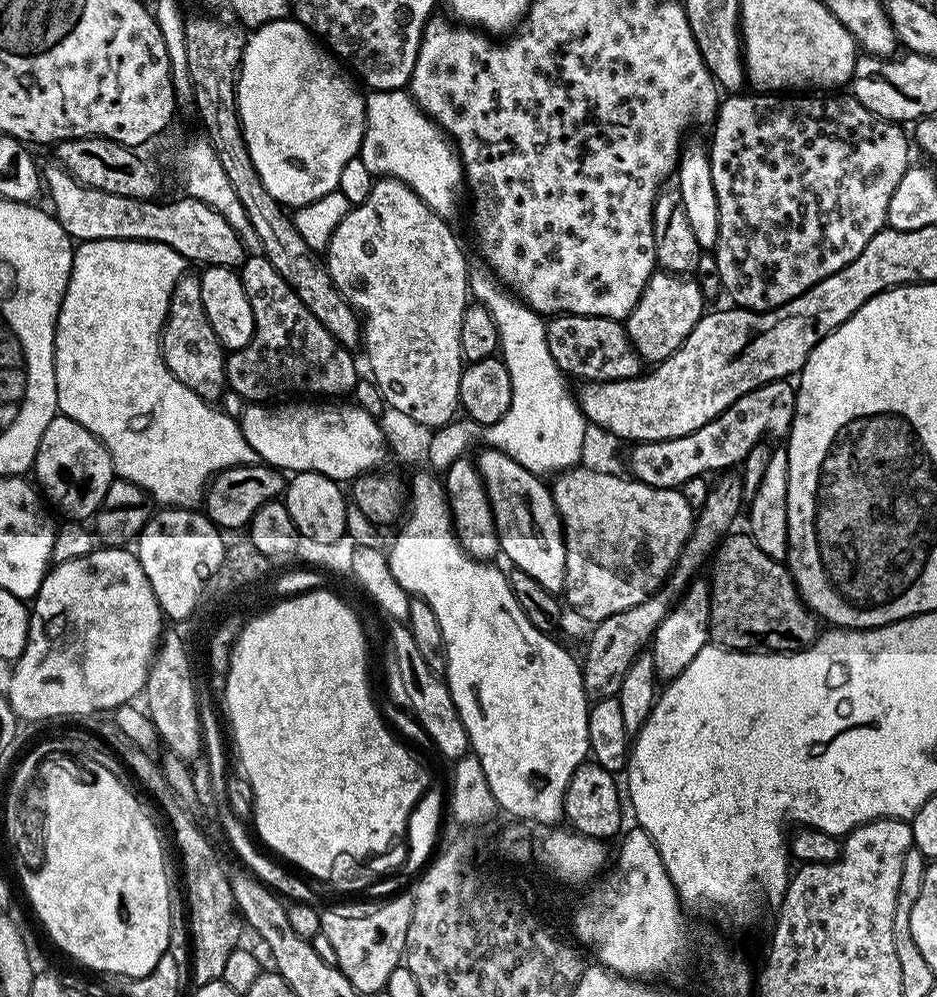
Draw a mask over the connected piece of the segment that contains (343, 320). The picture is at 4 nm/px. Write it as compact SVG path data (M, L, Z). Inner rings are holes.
M189 15L184 21L192 99L194 109L204 123L203 135L214 154L218 154L218 162L222 162L222 170L226 170L226 178L230 186L234 186L234 194L238 194L246 210L246 218L250 218L250 226L254 226L254 234L258 234L260 252L270 262L270 266L274 266L274 270L286 278L290 290L302 298L306 310L310 310L310 314L314 314L314 318L326 326L328 333L340 345L349 350L359 349L362 344L362 320L357 309L336 289L328 273L327 263L314 249L306 246L306 238L298 234L295 219L284 205L272 197L270 190L262 186L262 178L258 170L254 170L236 105L236 77L240 75L246 32L239 23L231 23L227 24L216 16Z

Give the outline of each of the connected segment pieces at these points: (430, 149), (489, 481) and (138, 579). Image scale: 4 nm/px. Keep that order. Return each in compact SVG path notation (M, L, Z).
M407 91L367 93L364 101L364 137L358 159L366 162L366 170L370 170L373 177L400 180L410 186L410 190L414 190L414 194L418 194L418 198L422 198L422 202L426 202L426 206L430 206L430 210L434 210L439 216L452 218L455 214L456 199L460 196L460 183L463 185L466 180L464 166L452 141L436 125L436 121L431 120L416 105Z
M484 446L479 452L480 457L475 457L474 463L492 507L502 556L512 563L515 571L530 574L538 586L546 586L546 590L557 594L563 593L566 546L560 516L552 501L551 487L541 477L526 470L526 466L518 466L514 458L496 448Z
M125 547L97 548L82 558L55 565L44 576L43 584L39 588L39 594L33 599L28 620L27 644L16 658L17 662L10 674L6 695L12 712L21 721L38 722L64 716L83 718L104 714L112 712L121 705L131 703L135 699L134 696L139 697L143 693L145 682L148 680L148 671L155 659L159 643L164 634L162 633L162 622L164 623L164 615L160 609L160 604L157 598L154 597L153 587L150 586L149 578L147 578L145 570L142 569L142 564L135 551Z

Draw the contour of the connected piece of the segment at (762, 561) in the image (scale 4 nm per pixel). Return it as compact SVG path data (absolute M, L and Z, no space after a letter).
M743 535L725 536L710 564L711 639L720 647L733 650L801 652L820 635L821 621L804 605L787 563L770 558L770 554L762 554L751 535Z

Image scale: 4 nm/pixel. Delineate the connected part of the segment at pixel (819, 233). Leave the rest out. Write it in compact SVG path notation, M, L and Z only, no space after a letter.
M732 94L727 98L721 99L716 109L716 119L711 125L712 144L708 148L708 157L710 158L710 166L712 167L712 177L714 178L714 194L718 198L718 242L714 249L716 255L716 272L720 275L720 284L728 291L728 296L733 305L738 308L751 308L754 312L768 312L771 308L782 306L786 302L790 302L794 298L798 298L806 290L810 290L810 286L814 286L818 282L822 282L822 278L830 278L830 274L834 274L838 270L842 270L842 266L846 266L850 262L854 262L854 258L858 258L858 254L862 254L862 250L866 250L866 242L870 242L870 238L874 238L874 234L878 234L887 225L888 207L890 206L890 198L894 198L894 190L898 190L898 182L902 182L902 174L906 174L906 170L910 167L908 160L908 144L910 148L910 140L904 137L904 132L899 123L891 120L884 120L881 116L875 116L870 110L866 110L866 106L862 106L862 102L858 102L855 96L845 94L845 96L836 96L840 94L752 94L756 96L744 96L745 94Z

